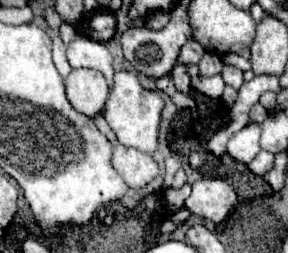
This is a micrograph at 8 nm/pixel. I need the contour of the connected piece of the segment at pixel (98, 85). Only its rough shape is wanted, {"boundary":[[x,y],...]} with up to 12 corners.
{"boundary":[[90,68],[66,80],[70,104],[96,116],[108,98],[106,78]]}

